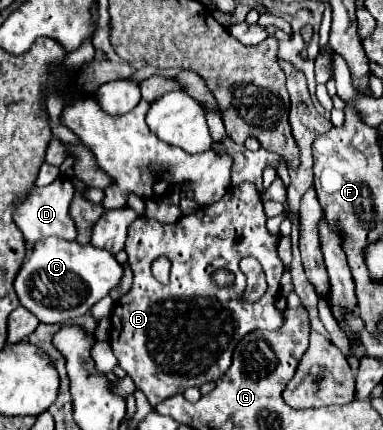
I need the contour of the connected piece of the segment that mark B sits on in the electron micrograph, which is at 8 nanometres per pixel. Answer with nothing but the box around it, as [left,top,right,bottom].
[110,183,284,407]

